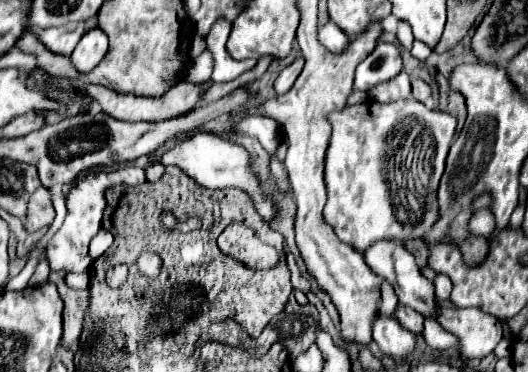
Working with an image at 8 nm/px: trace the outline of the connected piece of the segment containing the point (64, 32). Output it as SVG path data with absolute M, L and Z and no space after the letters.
M98 16L86 20L86 22L72 22L72 24L64 24L62 28L50 28L50 30L40 30L38 32L38 40L44 42L44 46L48 46L52 52L58 54L72 54L72 50L76 48L76 44L80 42L82 34L88 32L90 28L98 26Z

